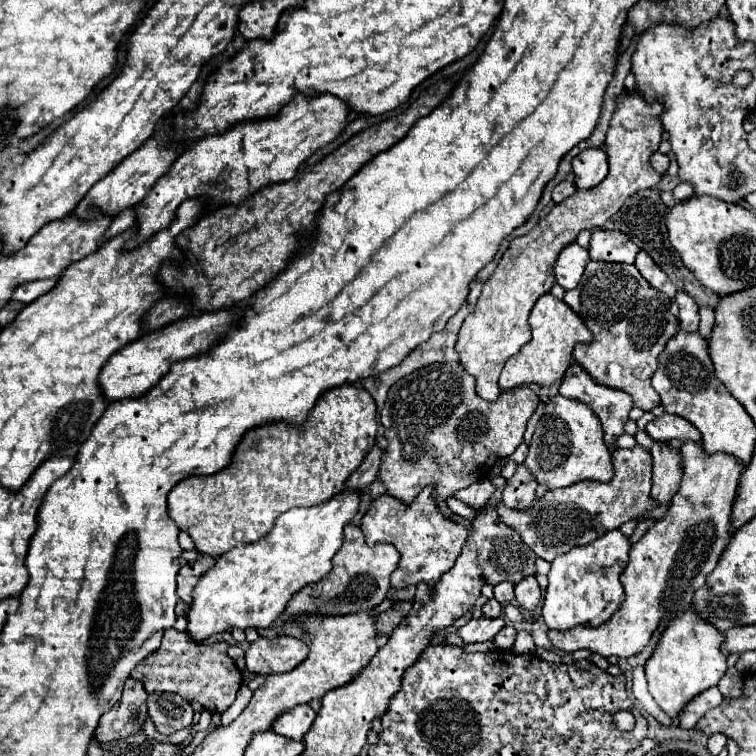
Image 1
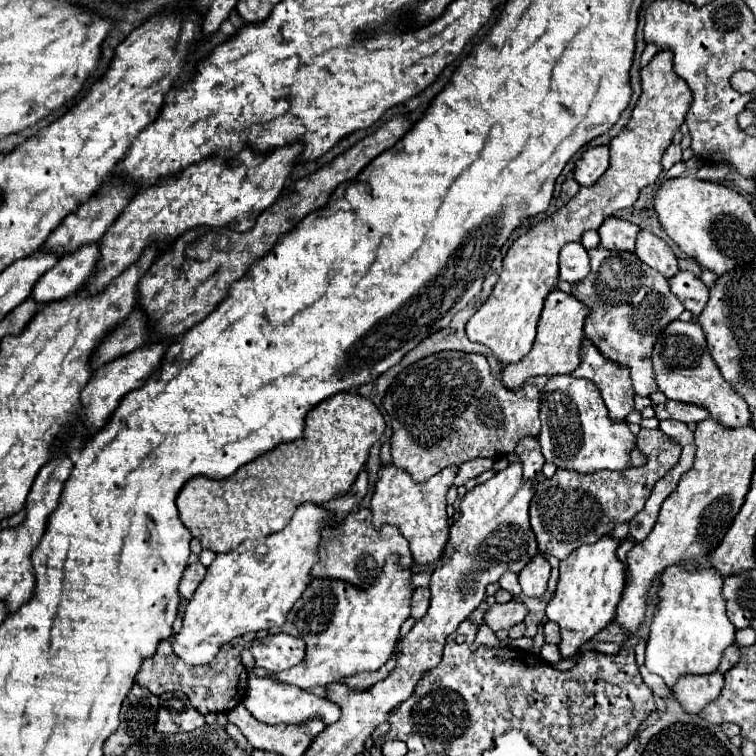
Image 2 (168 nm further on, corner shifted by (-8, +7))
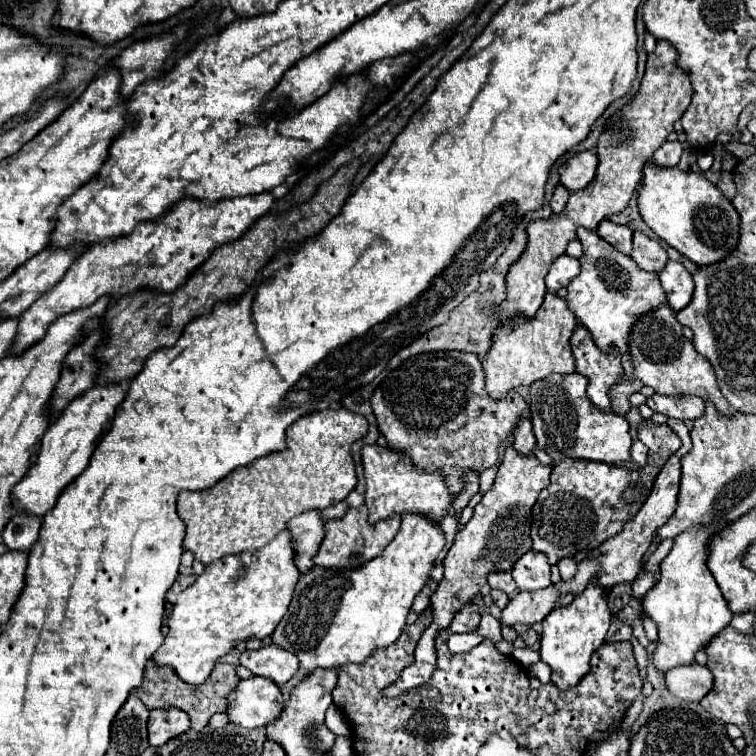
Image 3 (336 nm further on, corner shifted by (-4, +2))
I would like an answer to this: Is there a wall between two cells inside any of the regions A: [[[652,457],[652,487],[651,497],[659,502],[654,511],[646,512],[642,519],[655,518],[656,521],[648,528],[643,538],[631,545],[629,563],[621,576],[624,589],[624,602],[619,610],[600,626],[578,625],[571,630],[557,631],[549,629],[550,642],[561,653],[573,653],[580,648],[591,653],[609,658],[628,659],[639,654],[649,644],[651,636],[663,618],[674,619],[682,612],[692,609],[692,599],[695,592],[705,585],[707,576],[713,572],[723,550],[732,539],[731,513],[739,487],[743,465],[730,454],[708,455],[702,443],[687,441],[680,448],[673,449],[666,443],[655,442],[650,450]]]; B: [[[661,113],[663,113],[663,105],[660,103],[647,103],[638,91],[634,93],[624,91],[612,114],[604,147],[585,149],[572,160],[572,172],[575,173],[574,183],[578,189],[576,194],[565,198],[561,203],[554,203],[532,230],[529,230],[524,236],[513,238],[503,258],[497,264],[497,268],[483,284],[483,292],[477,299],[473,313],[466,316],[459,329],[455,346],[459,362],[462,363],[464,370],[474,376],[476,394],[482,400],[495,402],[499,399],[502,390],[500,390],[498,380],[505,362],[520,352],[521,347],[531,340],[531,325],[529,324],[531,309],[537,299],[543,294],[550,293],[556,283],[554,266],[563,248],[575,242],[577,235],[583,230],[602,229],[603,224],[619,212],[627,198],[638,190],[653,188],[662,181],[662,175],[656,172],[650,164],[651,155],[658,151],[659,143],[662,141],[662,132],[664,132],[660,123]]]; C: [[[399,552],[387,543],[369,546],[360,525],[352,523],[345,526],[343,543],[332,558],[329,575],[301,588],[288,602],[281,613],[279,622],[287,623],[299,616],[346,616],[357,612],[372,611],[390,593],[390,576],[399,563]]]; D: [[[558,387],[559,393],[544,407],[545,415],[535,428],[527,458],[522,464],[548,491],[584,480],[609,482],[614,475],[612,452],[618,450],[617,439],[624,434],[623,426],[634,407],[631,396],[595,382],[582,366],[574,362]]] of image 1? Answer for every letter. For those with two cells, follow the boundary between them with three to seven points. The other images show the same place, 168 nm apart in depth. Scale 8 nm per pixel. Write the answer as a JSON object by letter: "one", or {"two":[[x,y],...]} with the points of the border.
{"A":{"two":[[678,450],[681,478],[669,500],[667,513],[662,518],[656,520]]},"B":{"two":[[604,147],[603,149],[608,160],[606,175],[593,187],[578,189]]},"C":"one","D":{"two":[[558,393],[565,398],[575,399],[586,405],[599,420],[604,444],[611,453]]}}

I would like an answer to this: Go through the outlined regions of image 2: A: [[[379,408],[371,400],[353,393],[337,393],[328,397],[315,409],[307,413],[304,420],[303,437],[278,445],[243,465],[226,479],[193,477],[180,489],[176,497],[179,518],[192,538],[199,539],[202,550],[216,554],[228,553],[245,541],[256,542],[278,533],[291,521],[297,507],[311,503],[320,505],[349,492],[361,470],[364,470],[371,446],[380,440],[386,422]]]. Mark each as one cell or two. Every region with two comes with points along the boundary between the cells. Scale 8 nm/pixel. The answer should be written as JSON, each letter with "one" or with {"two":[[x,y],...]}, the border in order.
{"A":"one"}

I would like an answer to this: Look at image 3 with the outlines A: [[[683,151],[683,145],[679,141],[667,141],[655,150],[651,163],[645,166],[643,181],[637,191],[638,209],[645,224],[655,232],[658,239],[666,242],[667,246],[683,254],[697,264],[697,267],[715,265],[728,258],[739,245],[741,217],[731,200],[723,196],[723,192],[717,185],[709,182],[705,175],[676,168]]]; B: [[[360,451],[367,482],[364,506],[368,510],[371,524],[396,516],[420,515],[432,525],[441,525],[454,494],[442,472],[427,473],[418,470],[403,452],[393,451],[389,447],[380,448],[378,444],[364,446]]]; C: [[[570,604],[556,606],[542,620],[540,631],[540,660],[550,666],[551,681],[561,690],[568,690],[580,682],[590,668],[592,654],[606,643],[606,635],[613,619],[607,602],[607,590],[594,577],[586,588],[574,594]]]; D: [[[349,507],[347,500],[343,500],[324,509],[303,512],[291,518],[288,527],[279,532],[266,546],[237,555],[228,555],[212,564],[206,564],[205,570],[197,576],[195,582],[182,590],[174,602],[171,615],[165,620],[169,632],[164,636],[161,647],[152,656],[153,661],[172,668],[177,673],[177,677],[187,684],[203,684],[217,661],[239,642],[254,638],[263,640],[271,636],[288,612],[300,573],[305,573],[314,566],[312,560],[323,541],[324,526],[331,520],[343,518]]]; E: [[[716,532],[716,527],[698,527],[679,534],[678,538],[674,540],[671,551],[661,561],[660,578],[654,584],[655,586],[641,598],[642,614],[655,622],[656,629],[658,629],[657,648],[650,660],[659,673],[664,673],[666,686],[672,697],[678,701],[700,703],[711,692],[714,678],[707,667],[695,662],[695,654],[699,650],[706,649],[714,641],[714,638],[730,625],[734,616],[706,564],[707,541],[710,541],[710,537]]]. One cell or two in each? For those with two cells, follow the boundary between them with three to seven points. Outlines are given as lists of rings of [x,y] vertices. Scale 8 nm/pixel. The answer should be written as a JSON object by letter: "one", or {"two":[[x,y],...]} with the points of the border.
{"A":{"two":[[651,164],[657,168],[675,167]]},"B":"one","C":"one","D":{"two":[[288,526],[292,535],[291,544],[294,550],[294,566],[300,572]]},"E":{"two":[[695,663],[676,665],[664,673]]}}

